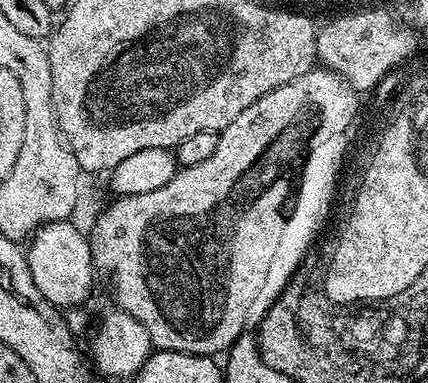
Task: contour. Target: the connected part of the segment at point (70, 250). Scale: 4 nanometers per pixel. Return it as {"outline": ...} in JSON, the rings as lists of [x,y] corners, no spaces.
{"outline":[[[72,220],[47,222],[36,229],[26,246],[30,276],[34,276],[38,292],[57,308],[83,307],[92,294],[92,244],[89,235],[85,231],[83,234],[74,223]]]}

